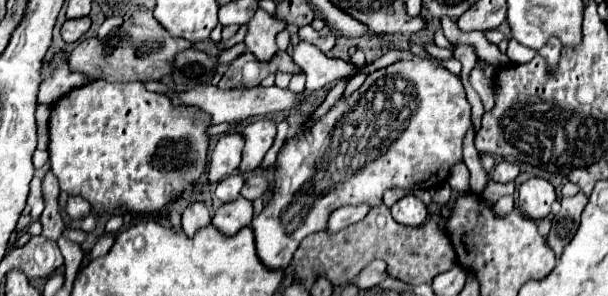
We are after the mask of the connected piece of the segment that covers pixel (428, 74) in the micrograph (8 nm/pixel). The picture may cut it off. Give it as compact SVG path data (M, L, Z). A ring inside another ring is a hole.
M418 59L400 61L372 71L360 89L338 99L326 115L312 123L310 129L284 141L276 159L272 197L264 211L254 215L250 223L260 263L270 271L286 271L300 241L310 233L326 231L328 217L338 207L360 203L370 203L374 207L382 203L382 193L388 187L416 189L420 185L432 187L444 181L452 165L462 161L462 139L470 125L470 103L466 101L462 81L456 75L450 75L444 67ZM364 117L370 119L370 123L362 133Z

